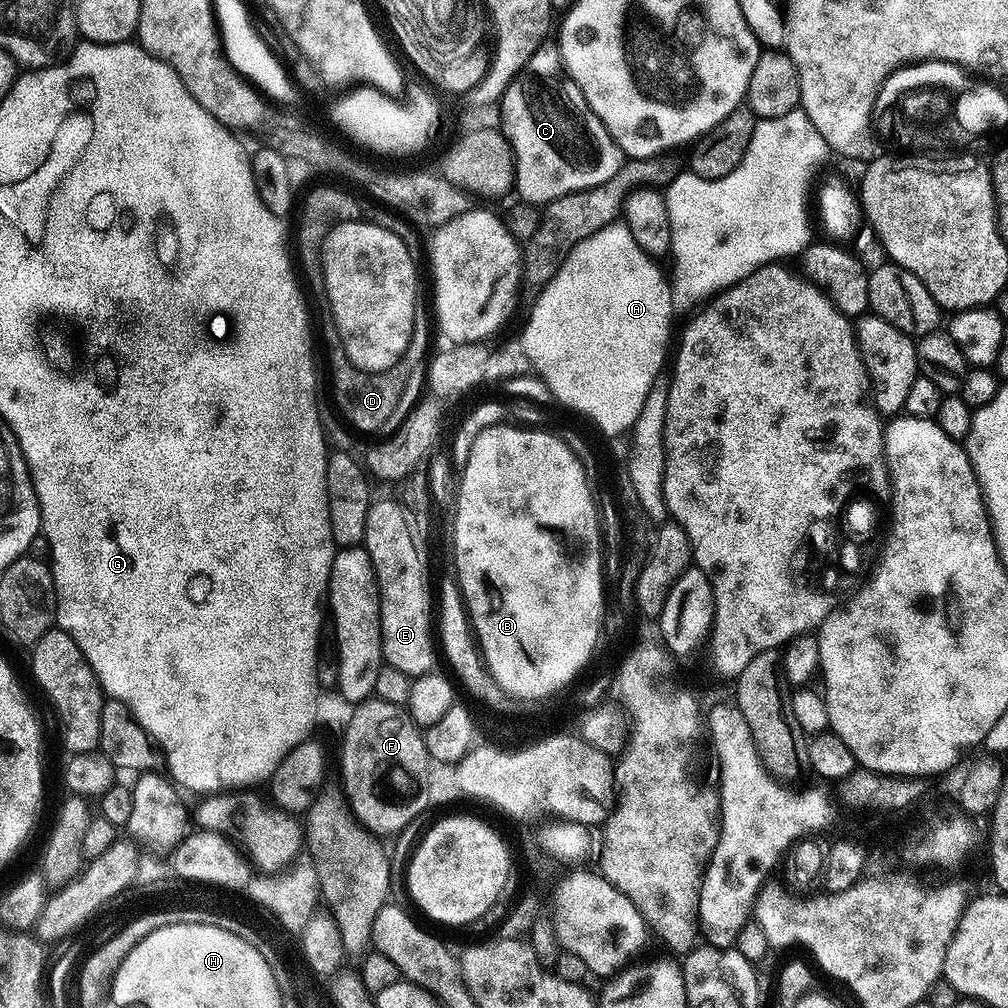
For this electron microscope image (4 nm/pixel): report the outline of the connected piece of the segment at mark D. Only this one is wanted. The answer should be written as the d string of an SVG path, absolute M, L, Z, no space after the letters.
M424 328L414 333L416 340L410 338L409 342L412 352L406 352L408 356L402 354L400 361L385 372L364 372L350 363L348 356L340 356L340 352L336 352L336 368L330 372L332 392L336 395L335 407L357 433L373 432L376 438L390 436L400 430L416 408L425 381L420 376L420 368L428 371L430 350L424 346Z

